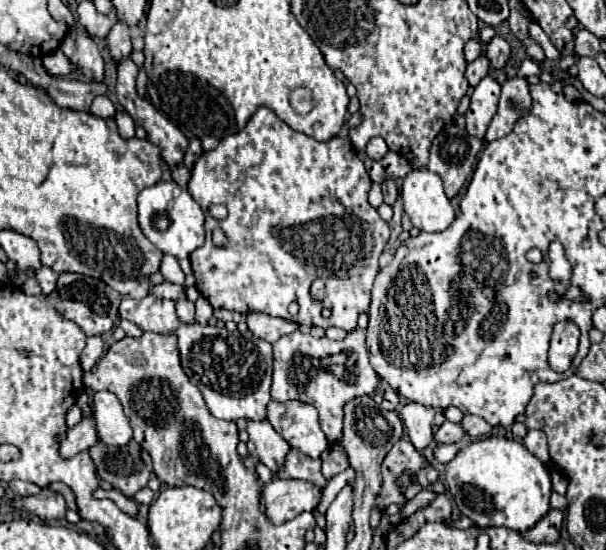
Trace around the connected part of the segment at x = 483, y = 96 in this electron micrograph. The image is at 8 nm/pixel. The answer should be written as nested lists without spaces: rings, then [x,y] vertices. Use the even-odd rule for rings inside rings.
[[[490,75],[484,77],[470,97],[470,109],[466,113],[466,129],[474,137],[484,137],[488,123],[492,121],[500,97],[500,83]]]

